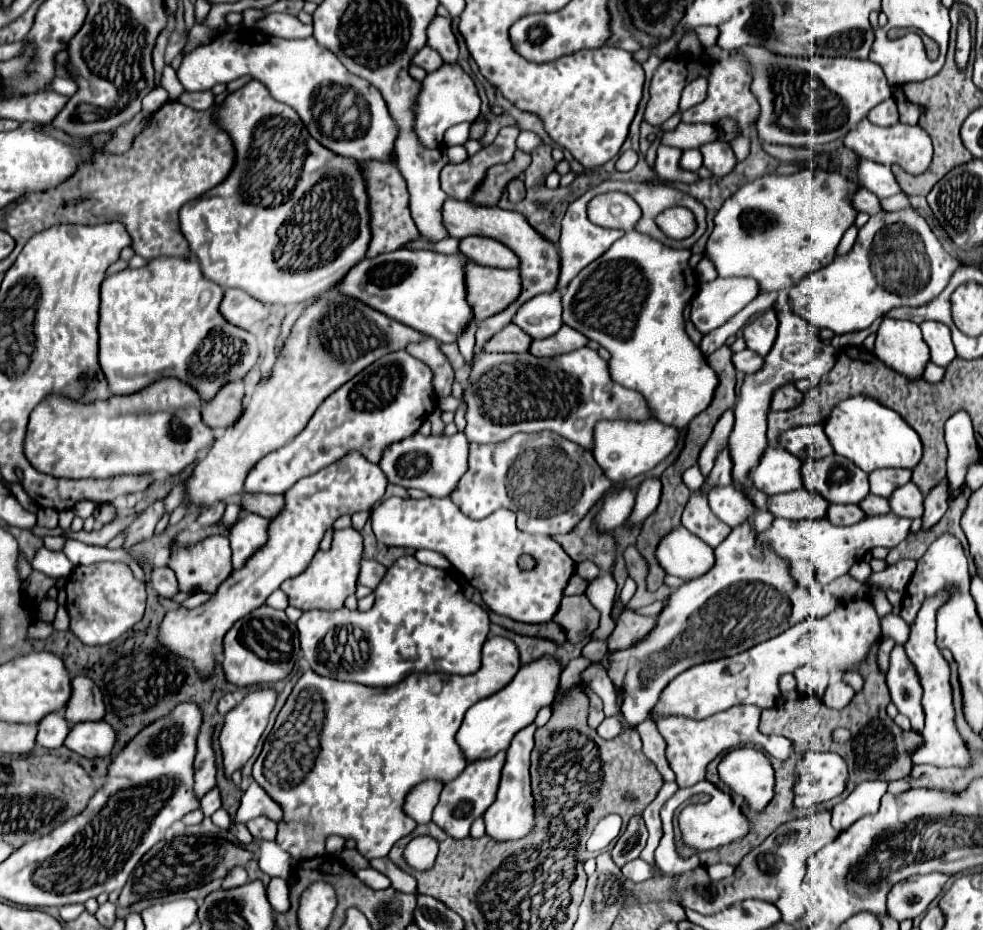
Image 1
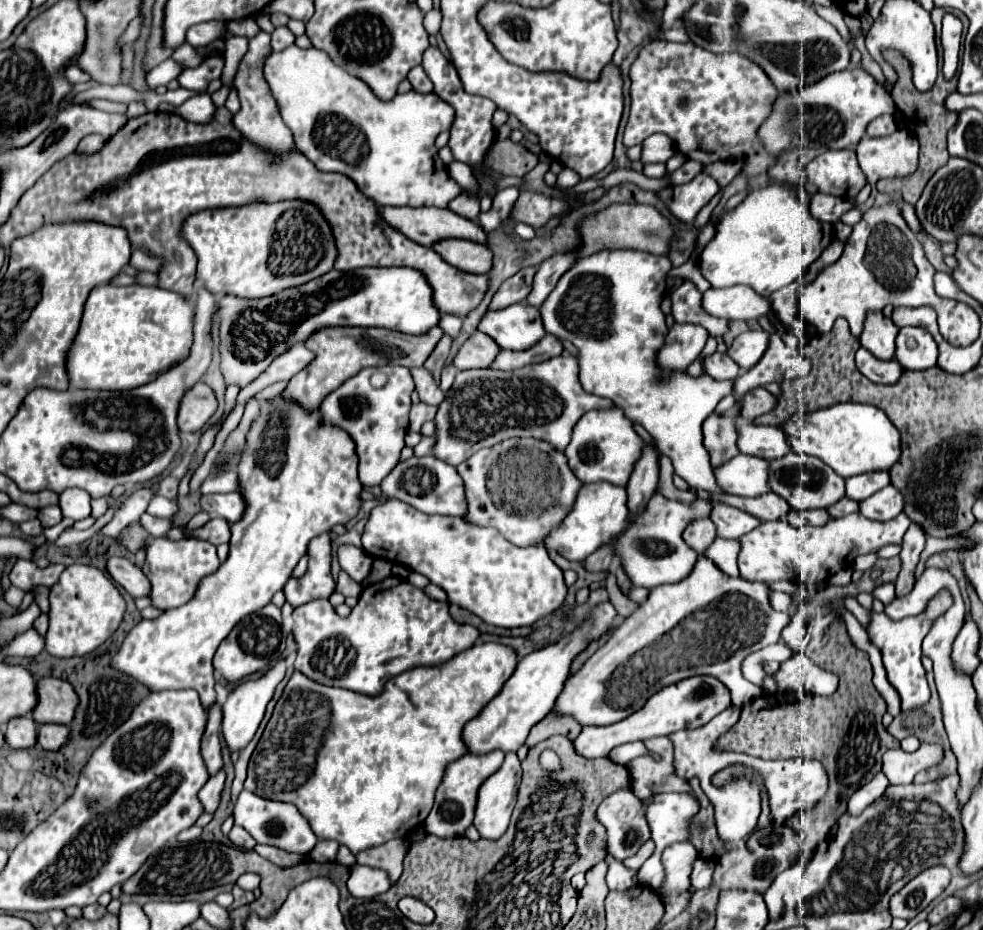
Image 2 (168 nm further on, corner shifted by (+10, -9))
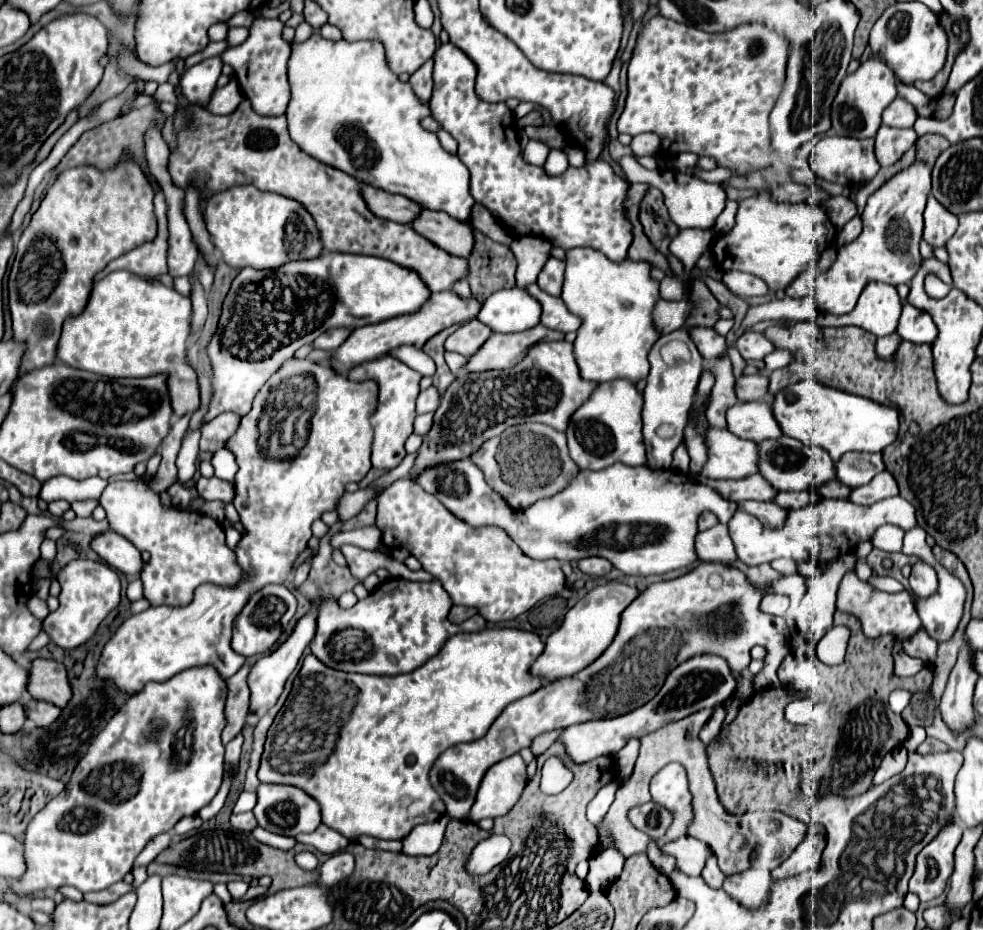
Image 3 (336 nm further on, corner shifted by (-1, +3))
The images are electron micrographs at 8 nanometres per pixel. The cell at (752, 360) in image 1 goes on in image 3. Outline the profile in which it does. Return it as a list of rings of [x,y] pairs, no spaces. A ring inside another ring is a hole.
[[[692,327],[690,329],[694,343],[698,347],[698,351],[702,353],[702,357],[706,361],[716,361],[718,357],[726,357],[728,355],[728,343],[722,335],[718,335],[714,329],[702,329],[702,327]]]

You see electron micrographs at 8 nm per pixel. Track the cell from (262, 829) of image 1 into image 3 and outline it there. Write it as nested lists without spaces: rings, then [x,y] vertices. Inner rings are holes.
[[[250,811],[240,813],[240,815],[232,815],[230,821],[238,831],[246,831],[246,833],[252,833],[258,827],[258,823],[256,823],[256,819],[254,819],[254,815]]]

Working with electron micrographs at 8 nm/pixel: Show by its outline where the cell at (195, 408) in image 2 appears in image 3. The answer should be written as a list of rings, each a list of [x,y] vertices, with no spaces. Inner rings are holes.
[[[114,271],[94,285],[86,309],[64,323],[58,359],[70,367],[106,377],[142,378],[166,373],[174,414],[192,414],[200,407],[200,389],[197,374],[186,361],[190,317],[190,299],[174,287],[128,271]]]

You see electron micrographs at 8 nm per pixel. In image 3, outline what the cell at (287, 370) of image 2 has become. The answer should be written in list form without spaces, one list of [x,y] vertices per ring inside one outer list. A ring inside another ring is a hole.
[[[332,329],[332,331],[326,331],[322,333],[314,343],[312,347],[314,349],[324,349],[324,351],[332,351],[336,347],[340,347],[344,343],[344,337],[348,335],[350,329]]]

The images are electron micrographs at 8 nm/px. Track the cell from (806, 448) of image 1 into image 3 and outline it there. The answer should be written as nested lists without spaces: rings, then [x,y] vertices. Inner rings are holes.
[[[766,401],[738,403],[726,413],[728,429],[736,433],[740,439],[750,439],[754,443],[762,443],[768,439],[782,437],[782,429],[772,415],[772,407]]]

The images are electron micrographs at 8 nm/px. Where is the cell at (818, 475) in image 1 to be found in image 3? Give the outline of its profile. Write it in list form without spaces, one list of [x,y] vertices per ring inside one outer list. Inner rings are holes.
[[[782,435],[776,441],[762,441],[760,445],[760,473],[776,485],[778,491],[808,491],[818,489],[820,485],[836,477],[836,465],[822,447],[808,447],[798,439]]]

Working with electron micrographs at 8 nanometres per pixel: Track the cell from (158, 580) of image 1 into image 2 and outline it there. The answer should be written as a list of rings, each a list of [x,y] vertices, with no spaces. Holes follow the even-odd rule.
[[[109,557],[107,561],[109,575],[131,595],[131,597],[147,597],[149,595],[149,581],[145,573],[133,565],[125,557]]]

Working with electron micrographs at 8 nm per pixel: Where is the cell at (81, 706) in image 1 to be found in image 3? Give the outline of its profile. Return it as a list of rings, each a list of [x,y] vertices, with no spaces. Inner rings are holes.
[[[34,659],[30,667],[28,693],[38,701],[46,701],[64,709],[64,705],[68,705],[72,699],[66,667],[52,659]]]

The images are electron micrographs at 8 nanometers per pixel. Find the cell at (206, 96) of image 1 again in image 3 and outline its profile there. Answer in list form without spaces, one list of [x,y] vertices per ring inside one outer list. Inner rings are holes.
[[[232,79],[226,87],[222,89],[216,89],[210,99],[208,99],[208,105],[206,111],[214,113],[214,115],[230,115],[242,101],[242,91],[238,87],[238,83]]]

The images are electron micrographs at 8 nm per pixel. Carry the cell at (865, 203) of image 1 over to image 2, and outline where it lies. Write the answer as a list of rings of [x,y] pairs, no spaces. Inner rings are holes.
[[[825,193],[811,195],[809,203],[811,203],[813,215],[817,215],[817,219],[819,221],[825,221],[825,223],[837,223],[839,217],[853,207],[849,201],[837,199],[837,197],[825,195]]]

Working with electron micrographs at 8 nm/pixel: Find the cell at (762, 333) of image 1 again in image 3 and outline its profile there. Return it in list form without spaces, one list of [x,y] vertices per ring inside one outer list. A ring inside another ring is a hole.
[[[746,331],[736,341],[736,349],[740,351],[740,355],[746,361],[754,361],[754,359],[764,359],[768,353],[772,353],[774,351],[774,343],[768,337],[764,337],[764,333]]]

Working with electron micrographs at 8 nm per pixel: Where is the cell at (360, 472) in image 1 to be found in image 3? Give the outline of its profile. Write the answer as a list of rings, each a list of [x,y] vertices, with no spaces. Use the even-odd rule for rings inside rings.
[[[308,359],[286,361],[286,365],[266,381],[264,389],[260,389],[260,393],[254,399],[252,411],[242,417],[236,435],[232,435],[230,441],[226,443],[226,447],[232,449],[232,453],[236,455],[236,463],[238,463],[238,473],[234,479],[236,485],[234,507],[240,515],[244,533],[234,549],[234,555],[236,555],[236,563],[242,567],[244,577],[238,581],[238,585],[212,585],[212,583],[200,585],[200,589],[194,591],[194,601],[186,607],[172,609],[168,605],[160,605],[160,607],[150,607],[126,619],[102,651],[96,669],[100,677],[110,677],[110,681],[114,685],[120,685],[120,689],[124,689],[126,693],[138,693],[146,683],[166,681],[168,677],[174,677],[176,673],[190,667],[212,665],[220,673],[220,677],[228,679],[244,665],[246,659],[234,653],[230,647],[232,623],[236,615],[244,609],[248,599],[254,593],[258,593],[262,587],[270,583],[284,583],[284,579],[292,573],[298,555],[306,549],[306,541],[312,537],[310,525],[316,519],[320,519],[322,513],[334,511],[344,495],[346,485],[352,481],[362,481],[372,467],[370,465],[370,447],[372,447],[370,415],[376,405],[376,389],[378,385],[374,381],[352,383],[346,377],[332,373],[328,365],[314,365]],[[282,423],[286,429],[290,429],[290,433],[294,433],[294,437],[286,437],[286,441],[282,439],[282,429],[278,427]]]

